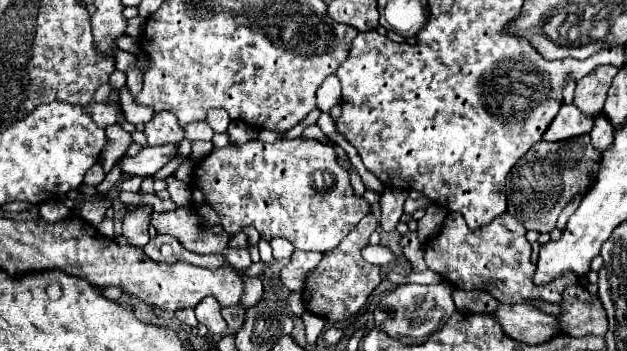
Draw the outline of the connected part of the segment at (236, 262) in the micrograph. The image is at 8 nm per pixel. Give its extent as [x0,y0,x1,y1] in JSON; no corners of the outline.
[151,206,251,268]

